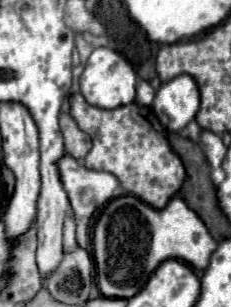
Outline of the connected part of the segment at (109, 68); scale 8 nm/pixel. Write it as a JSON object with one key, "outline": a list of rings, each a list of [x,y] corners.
{"outline":[[[97,48],[93,50],[93,54],[89,56],[85,70],[79,78],[81,84],[81,94],[85,96],[85,100],[93,106],[99,108],[119,108],[123,104],[129,104],[135,100],[135,84],[137,84],[137,74],[131,68],[131,64],[117,54],[111,48]]]}

